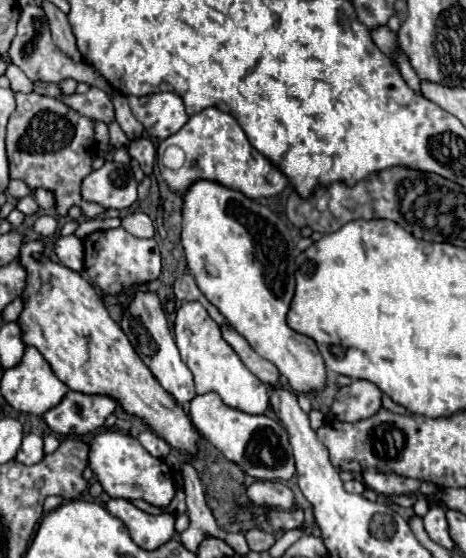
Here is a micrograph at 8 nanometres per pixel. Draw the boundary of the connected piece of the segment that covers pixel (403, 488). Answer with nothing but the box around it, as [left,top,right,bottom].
[364,472,420,494]

